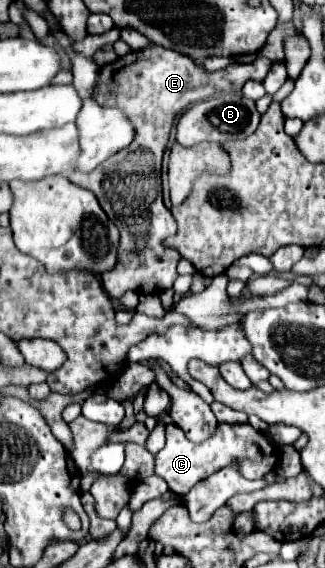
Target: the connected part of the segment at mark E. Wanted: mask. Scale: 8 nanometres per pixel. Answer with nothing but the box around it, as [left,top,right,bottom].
[67,45,271,299]

